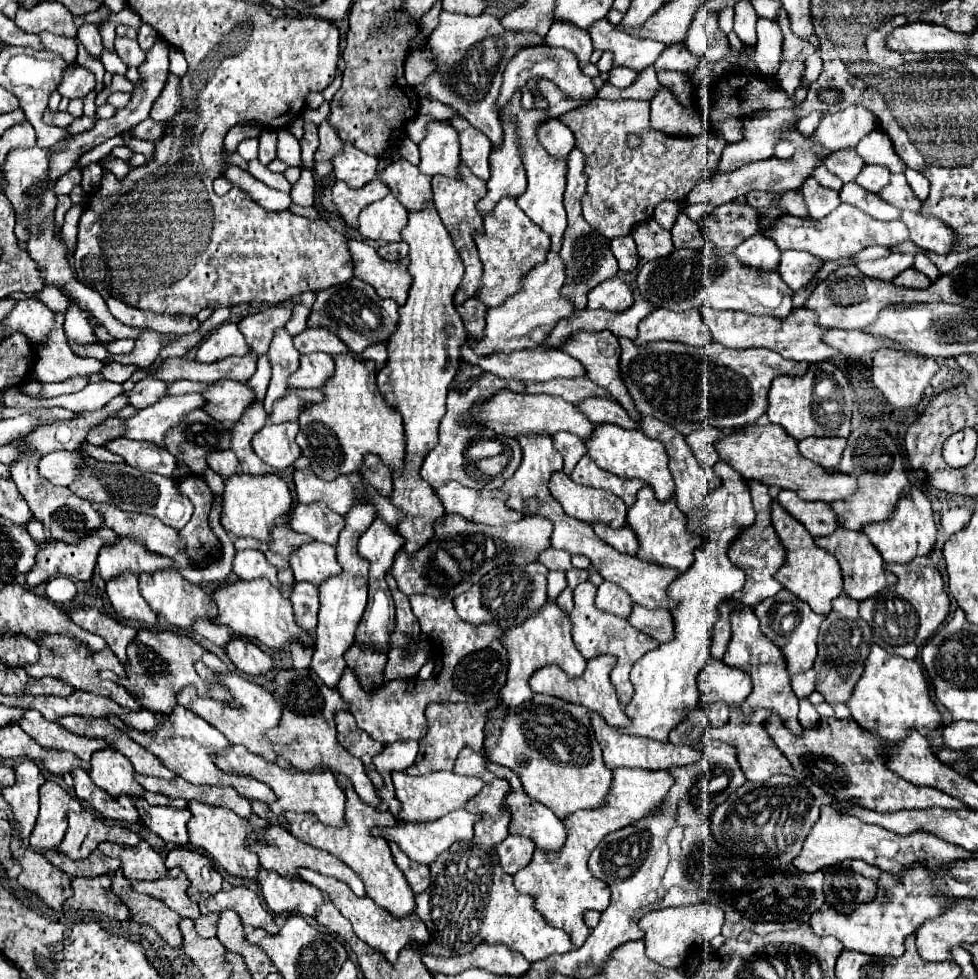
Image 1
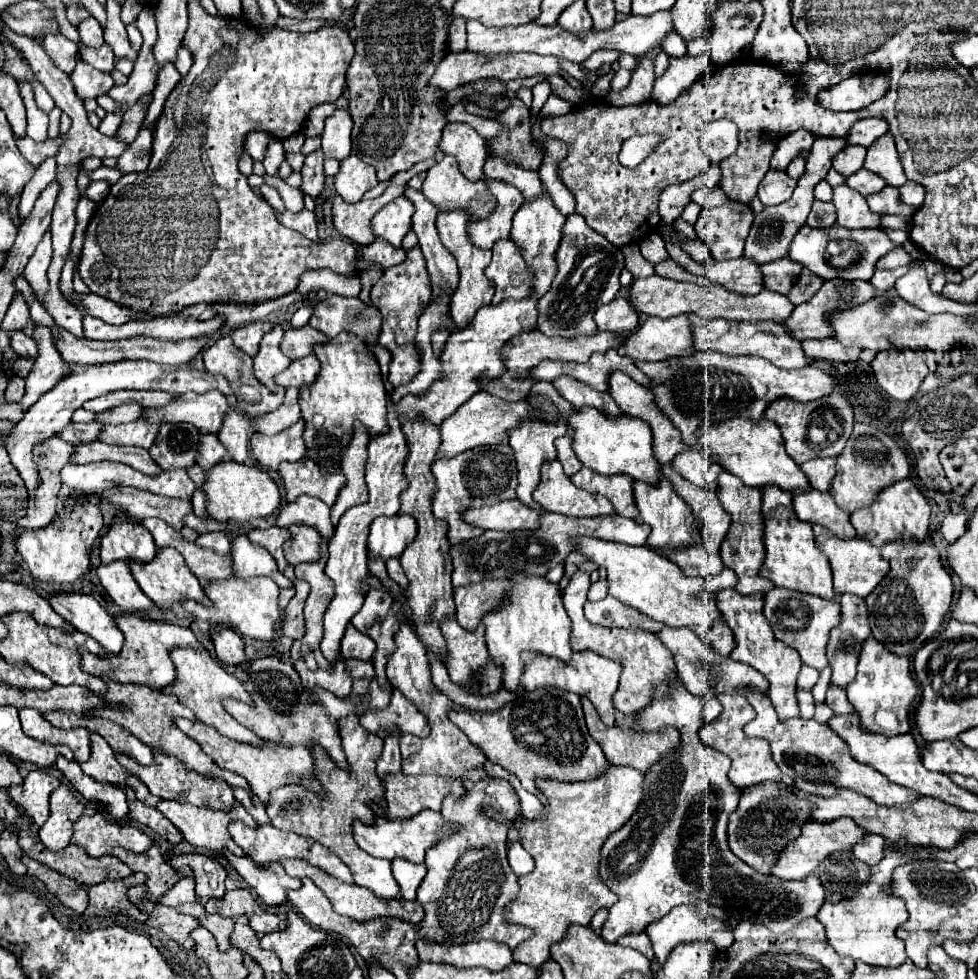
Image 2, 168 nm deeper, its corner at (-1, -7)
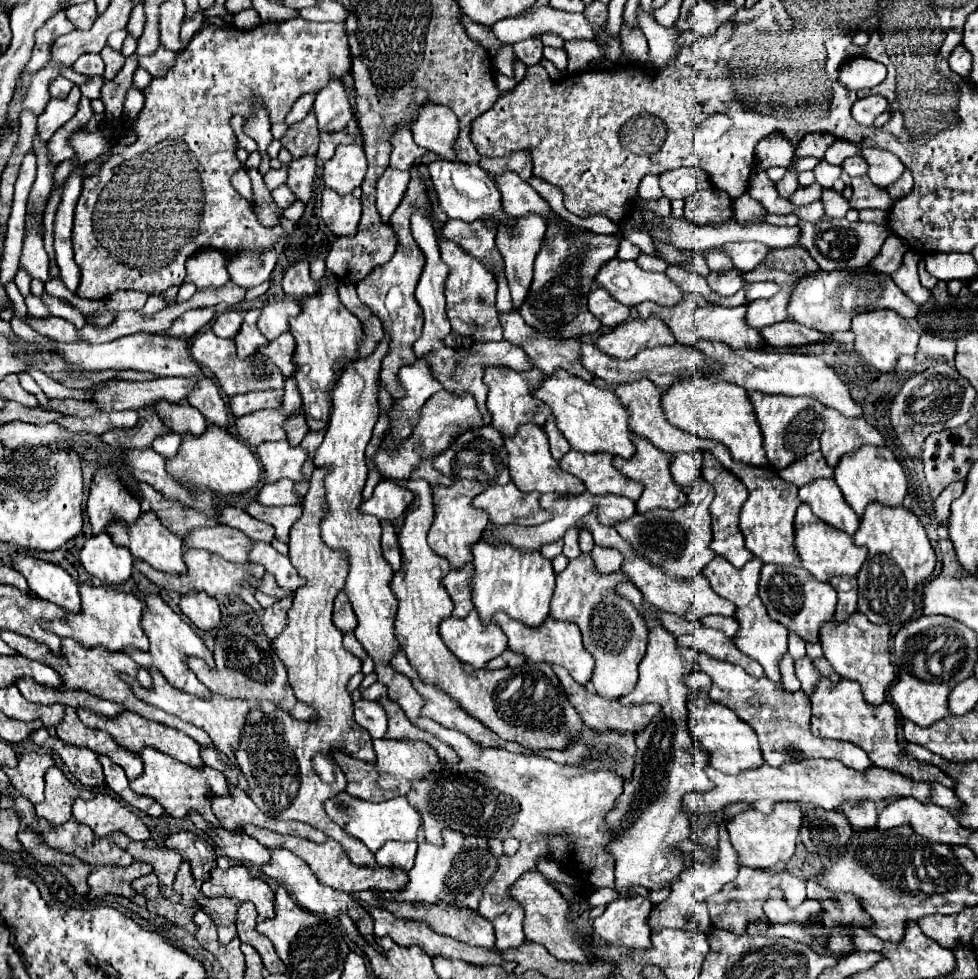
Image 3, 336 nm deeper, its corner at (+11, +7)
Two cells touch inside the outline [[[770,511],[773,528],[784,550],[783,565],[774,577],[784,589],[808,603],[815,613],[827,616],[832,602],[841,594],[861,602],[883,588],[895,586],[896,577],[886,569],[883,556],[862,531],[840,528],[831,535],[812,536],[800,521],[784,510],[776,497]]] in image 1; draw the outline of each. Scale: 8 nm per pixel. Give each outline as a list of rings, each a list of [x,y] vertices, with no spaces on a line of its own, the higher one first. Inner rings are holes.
[[[776,497],[771,502],[770,511],[773,528],[784,550],[784,562],[775,573],[775,579],[792,595],[808,603],[812,611],[827,616],[831,612],[832,602],[843,594],[841,569],[837,559],[815,543],[807,528],[788,514]]]
[[[840,528],[831,535],[813,536],[813,540],[837,559],[841,569],[843,594],[850,595],[852,599],[861,602],[872,595],[877,595],[883,591],[883,588],[895,586],[896,577],[886,569],[883,556],[862,531]]]

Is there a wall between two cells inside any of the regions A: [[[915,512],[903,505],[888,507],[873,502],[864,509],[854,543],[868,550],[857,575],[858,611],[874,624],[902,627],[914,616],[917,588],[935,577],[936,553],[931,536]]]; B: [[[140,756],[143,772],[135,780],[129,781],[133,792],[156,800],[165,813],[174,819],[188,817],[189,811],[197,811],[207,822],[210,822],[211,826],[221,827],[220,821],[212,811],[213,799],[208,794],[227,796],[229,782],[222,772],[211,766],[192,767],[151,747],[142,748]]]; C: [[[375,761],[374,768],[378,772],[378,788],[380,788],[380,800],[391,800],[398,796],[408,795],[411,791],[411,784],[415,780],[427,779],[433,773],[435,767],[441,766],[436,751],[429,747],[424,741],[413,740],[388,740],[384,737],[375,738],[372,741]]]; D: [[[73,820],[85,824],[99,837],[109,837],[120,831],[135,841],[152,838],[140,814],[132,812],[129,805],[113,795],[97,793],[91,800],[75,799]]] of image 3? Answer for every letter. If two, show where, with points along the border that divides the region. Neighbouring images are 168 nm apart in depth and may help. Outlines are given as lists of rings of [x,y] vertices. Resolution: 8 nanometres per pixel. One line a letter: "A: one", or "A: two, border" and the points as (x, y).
A: one
B: one
C: one
D: one

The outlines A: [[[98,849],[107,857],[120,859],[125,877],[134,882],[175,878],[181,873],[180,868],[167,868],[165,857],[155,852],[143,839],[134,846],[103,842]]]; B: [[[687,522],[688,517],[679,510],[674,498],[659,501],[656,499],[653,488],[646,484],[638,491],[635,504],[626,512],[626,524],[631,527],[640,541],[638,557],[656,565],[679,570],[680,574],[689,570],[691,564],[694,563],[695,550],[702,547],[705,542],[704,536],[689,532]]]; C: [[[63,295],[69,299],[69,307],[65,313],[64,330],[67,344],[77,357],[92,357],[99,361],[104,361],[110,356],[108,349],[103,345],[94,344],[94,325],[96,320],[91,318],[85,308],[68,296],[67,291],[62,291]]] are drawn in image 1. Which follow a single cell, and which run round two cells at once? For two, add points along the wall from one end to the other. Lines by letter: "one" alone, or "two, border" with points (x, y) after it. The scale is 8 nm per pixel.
A: one
B: one
C: two, border (67, 338), (76, 339), (84, 345), (93, 344)

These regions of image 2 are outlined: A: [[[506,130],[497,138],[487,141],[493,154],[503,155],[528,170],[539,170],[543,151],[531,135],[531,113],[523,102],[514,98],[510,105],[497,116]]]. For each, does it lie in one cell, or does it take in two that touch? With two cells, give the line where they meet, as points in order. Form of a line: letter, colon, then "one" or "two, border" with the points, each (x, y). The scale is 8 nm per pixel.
A: one

